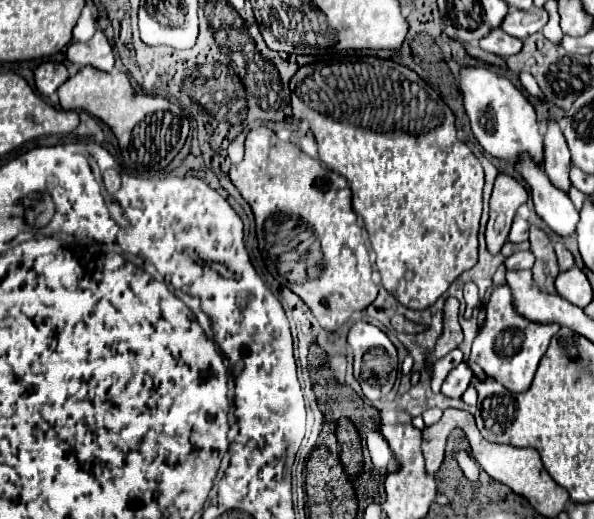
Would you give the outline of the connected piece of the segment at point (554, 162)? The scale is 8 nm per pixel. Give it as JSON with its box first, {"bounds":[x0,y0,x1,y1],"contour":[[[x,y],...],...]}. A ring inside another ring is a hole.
{"bounds":[544,120,572,192],"contour":[[[550,120],[544,126],[544,170],[550,182],[556,188],[562,188],[562,192],[570,192],[572,182],[570,182],[570,152],[566,146],[566,140],[562,136],[562,130],[558,122]]]}

